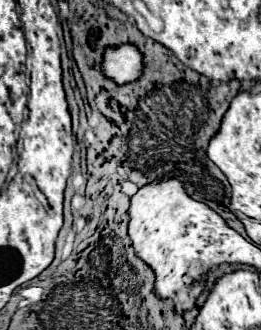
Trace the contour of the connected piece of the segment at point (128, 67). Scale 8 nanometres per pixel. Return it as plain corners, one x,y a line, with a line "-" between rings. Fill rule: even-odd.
134,44
108,46
102,54
102,72
114,84
132,84
142,76
144,54

